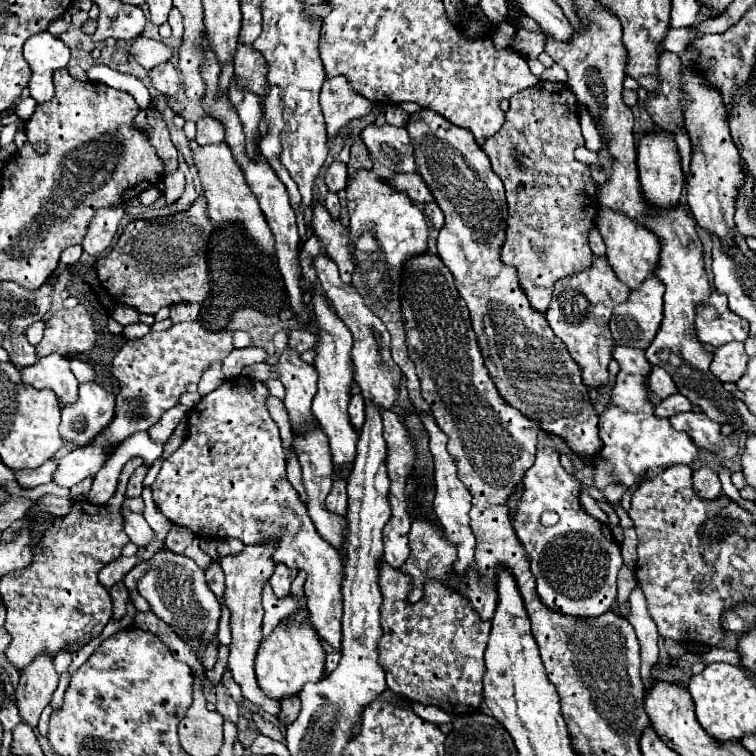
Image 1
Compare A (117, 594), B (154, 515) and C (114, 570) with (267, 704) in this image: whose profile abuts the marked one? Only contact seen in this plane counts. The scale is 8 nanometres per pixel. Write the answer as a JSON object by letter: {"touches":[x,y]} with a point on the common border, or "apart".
{"A":"apart","B":"apart","C":"apart"}

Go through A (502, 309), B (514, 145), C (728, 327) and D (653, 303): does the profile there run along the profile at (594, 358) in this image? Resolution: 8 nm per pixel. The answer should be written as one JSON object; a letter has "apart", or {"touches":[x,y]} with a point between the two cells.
{"A":{"touches":[567,350]},"B":{"touches":[563,279]},"C":"apart","D":{"touches":[612,314]}}

